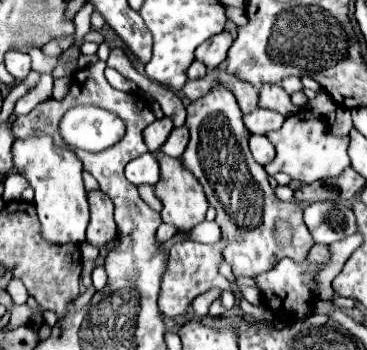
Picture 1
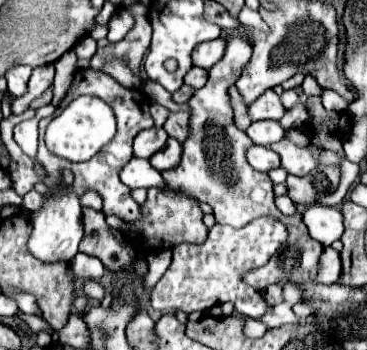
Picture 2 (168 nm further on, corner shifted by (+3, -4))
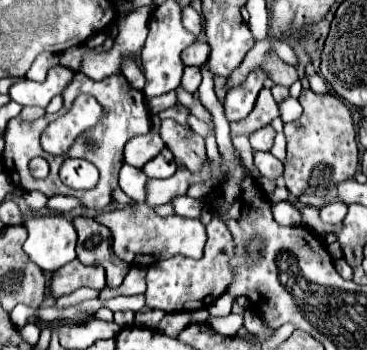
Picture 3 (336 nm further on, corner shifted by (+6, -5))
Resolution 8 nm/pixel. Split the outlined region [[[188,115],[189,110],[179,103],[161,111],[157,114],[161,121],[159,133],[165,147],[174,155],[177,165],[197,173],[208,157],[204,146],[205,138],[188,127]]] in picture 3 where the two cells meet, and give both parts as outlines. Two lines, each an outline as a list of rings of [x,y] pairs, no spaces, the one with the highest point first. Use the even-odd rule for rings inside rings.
[[[176,103],[174,107],[167,108],[167,110],[163,110],[157,114],[159,116],[160,121],[165,119],[174,119],[174,121],[179,122],[184,126],[189,126],[187,124],[187,117],[189,115],[189,110],[183,105]]]
[[[165,119],[160,123],[159,133],[165,147],[174,155],[177,165],[197,173],[204,162],[207,162],[205,138],[193,132],[189,127],[174,119]]]

